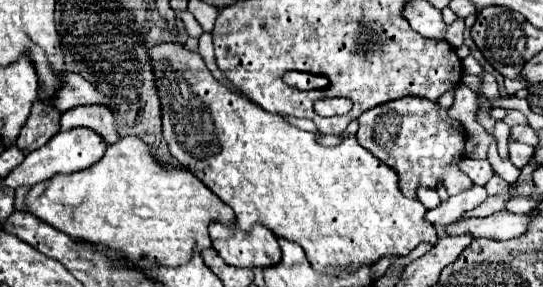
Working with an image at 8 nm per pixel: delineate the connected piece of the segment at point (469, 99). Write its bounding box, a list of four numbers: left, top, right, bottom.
[451,84,479,126]

